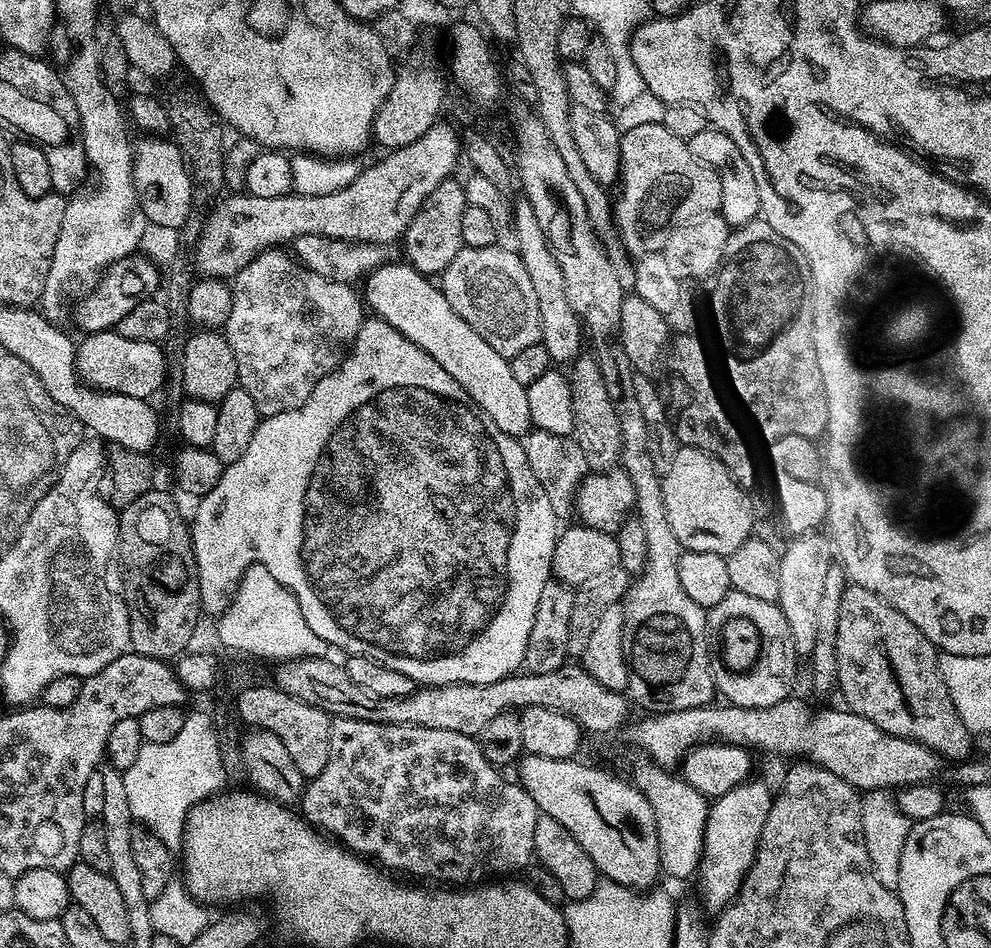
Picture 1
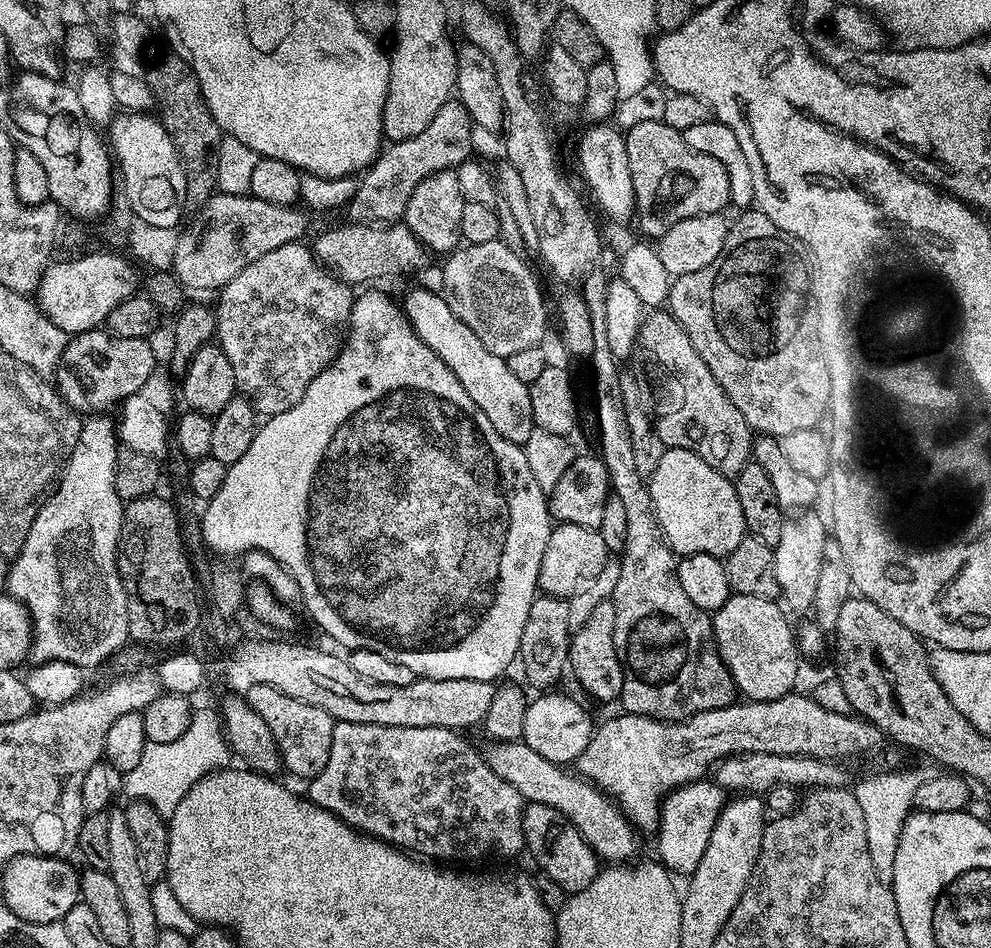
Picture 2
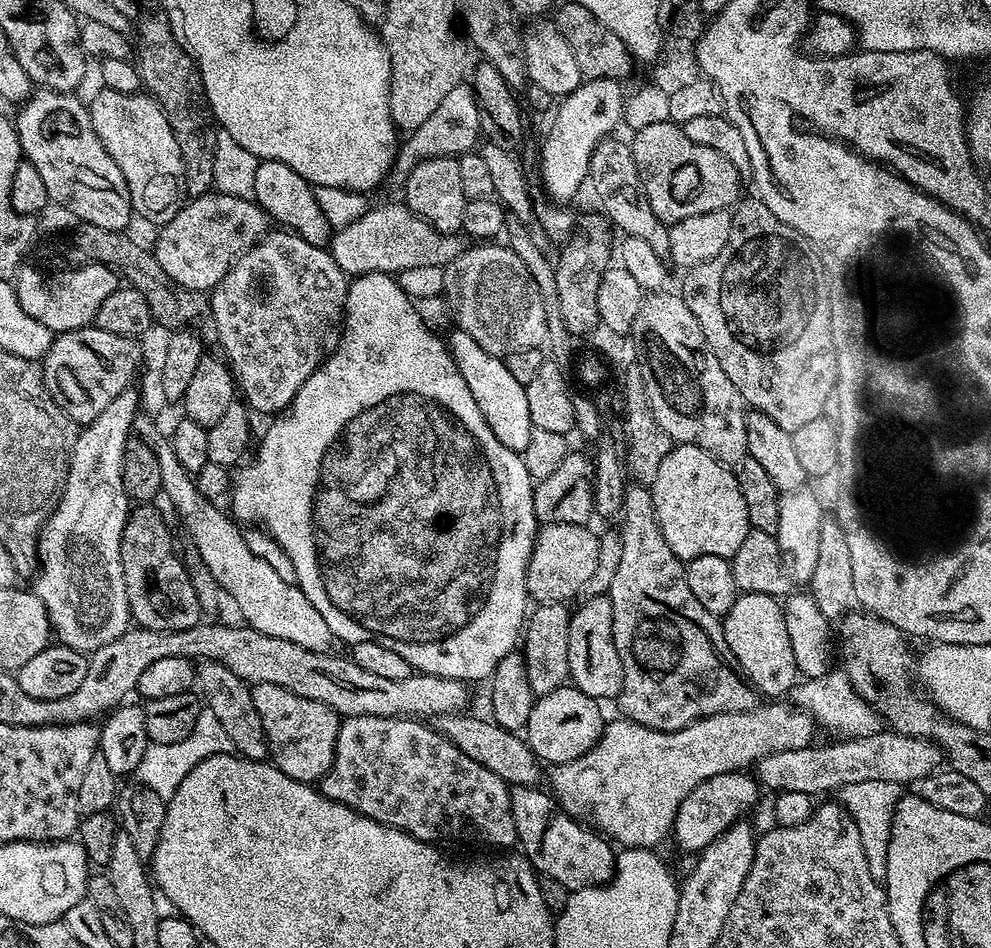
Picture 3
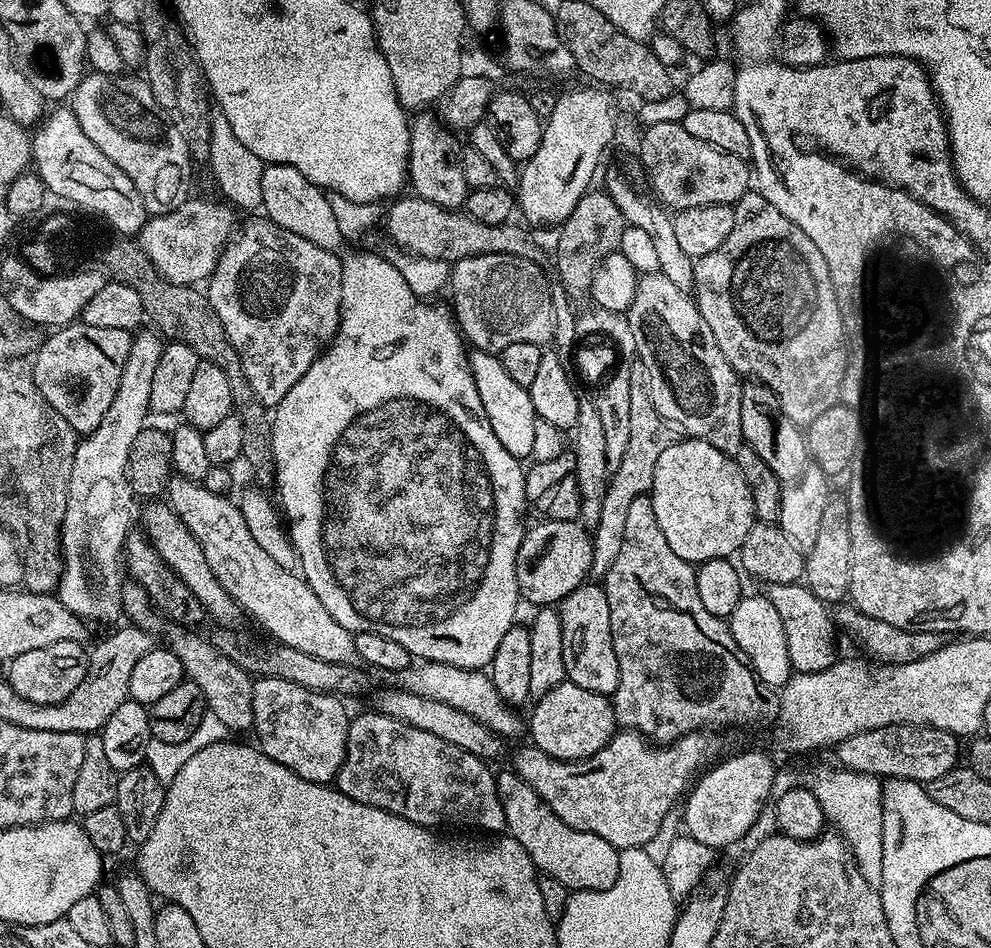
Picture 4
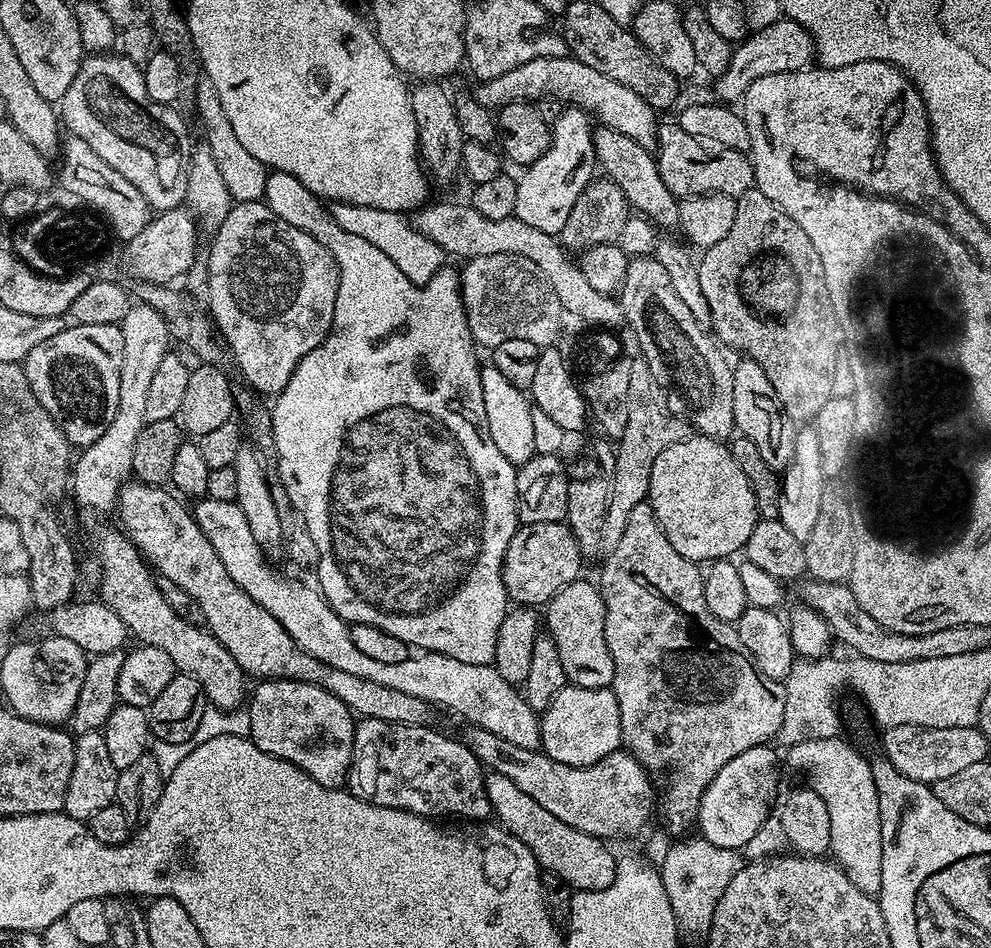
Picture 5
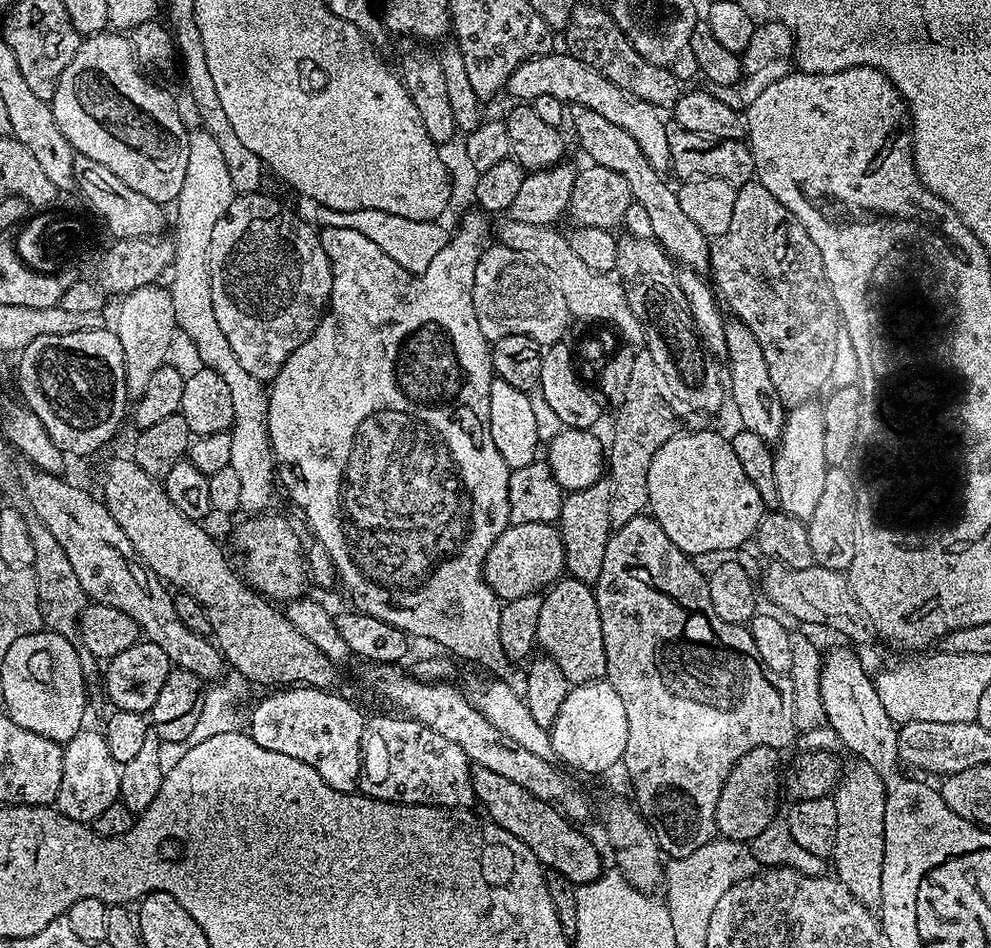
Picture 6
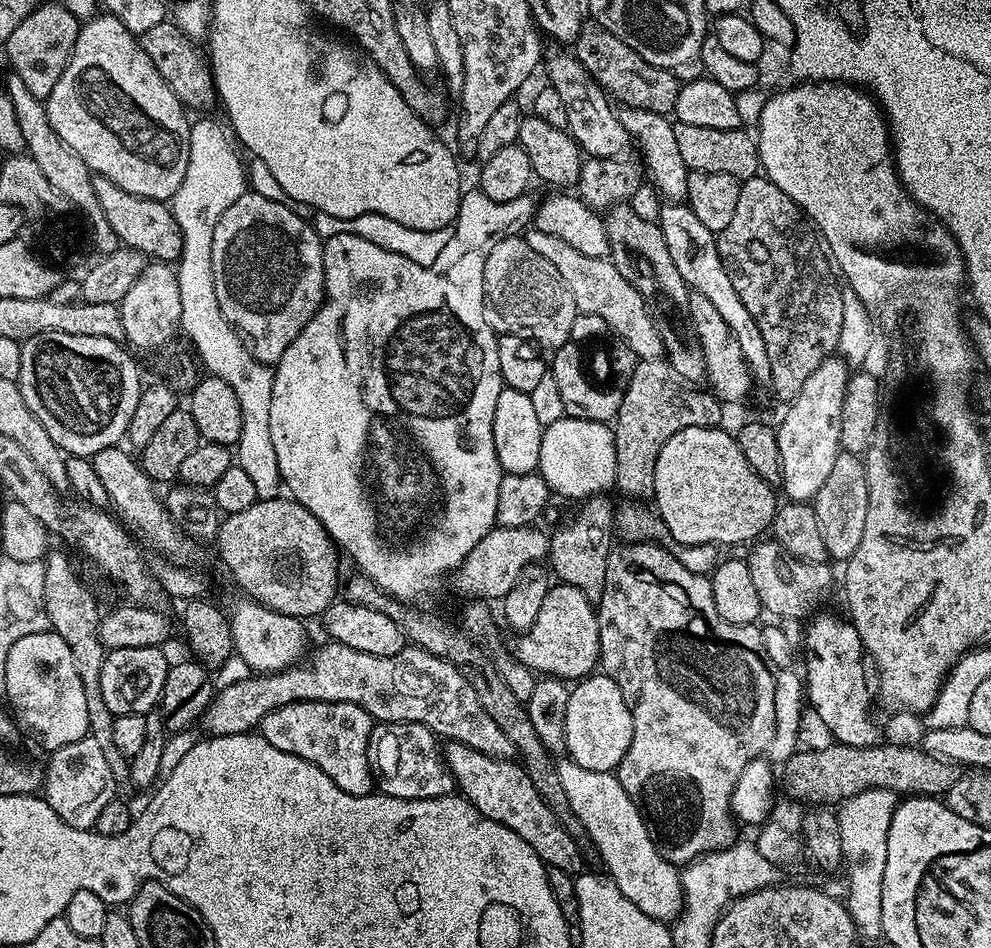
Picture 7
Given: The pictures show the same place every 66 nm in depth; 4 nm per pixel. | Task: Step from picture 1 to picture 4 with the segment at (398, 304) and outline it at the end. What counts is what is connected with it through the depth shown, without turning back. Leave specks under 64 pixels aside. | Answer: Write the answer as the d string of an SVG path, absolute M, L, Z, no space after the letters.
M476 350L469 355L468 361L478 386L478 394L482 398L482 410L486 410L490 430L494 430L494 438L498 438L498 442L502 442L502 446L506 446L512 456L531 457L534 450L534 422L538 417L528 390L518 386L518 382L506 374L506 366L502 366L499 355Z

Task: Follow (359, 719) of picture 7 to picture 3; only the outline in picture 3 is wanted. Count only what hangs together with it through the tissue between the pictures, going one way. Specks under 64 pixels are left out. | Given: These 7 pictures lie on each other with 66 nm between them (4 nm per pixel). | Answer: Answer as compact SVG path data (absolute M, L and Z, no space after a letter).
M253 684L251 690L258 718L262 718L262 730L266 730L271 763L291 780L303 784L315 785L323 780L334 762L334 750L342 719L340 713L322 702L302 698L282 686Z

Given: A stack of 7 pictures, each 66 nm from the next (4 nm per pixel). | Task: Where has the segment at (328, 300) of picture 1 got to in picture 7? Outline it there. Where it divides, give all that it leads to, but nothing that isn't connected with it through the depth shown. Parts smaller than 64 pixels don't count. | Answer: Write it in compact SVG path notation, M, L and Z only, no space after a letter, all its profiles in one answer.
M245 190L238 202L234 202L234 206L230 206L230 210L218 218L210 250L210 262L214 266L214 294L218 294L218 306L226 322L230 322L230 326L234 326L251 345L252 357L269 366L282 358L286 346L298 338L306 322L314 318L325 301L322 239L313 225L296 213L299 211L295 207L280 200Z

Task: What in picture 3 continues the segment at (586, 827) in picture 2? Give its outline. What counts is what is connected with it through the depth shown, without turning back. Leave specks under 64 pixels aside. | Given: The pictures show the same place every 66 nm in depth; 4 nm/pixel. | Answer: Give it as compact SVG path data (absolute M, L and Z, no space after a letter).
M467 711L442 714L435 717L434 727L447 740L454 742L454 746L458 746L458 750L462 750L462 754L466 754L466 758L474 758L474 762L478 762L478 766L486 766L486 770L498 774L498 778L505 780L509 786L521 784L530 788L541 783L541 761L536 759L523 735L498 726L491 718L483 720L480 716L468 715Z

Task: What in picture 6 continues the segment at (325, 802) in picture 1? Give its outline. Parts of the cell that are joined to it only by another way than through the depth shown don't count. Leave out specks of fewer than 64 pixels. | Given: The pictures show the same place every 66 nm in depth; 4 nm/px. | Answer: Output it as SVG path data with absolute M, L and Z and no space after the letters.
M400 714L392 715L396 716L369 715L364 721L364 729L362 730L362 746L360 747L359 791L363 793L363 795L373 796L375 800L385 800L386 802L394 802L395 804L425 804L426 806L438 806L439 808L471 809L473 805L476 804L476 795L474 794L474 786L472 785L473 765L466 758L466 754L462 754L462 746L458 746L454 742L450 742L450 738L442 738L442 734L438 734L434 730L430 730L422 722L418 722L411 718L405 718Z

